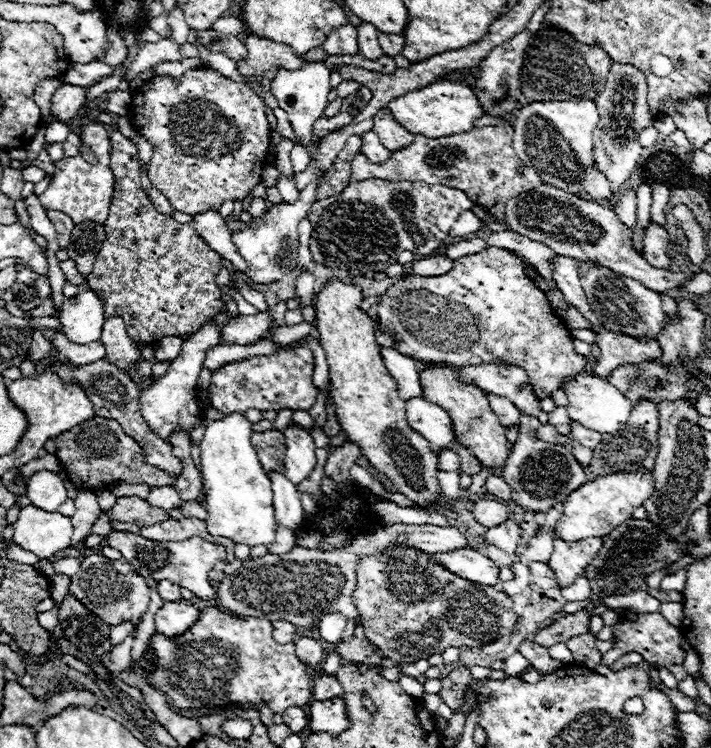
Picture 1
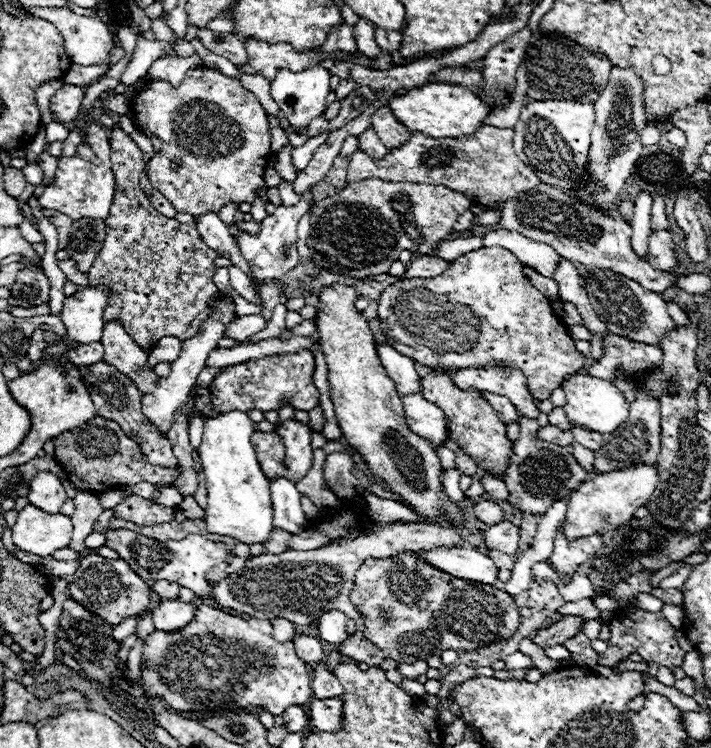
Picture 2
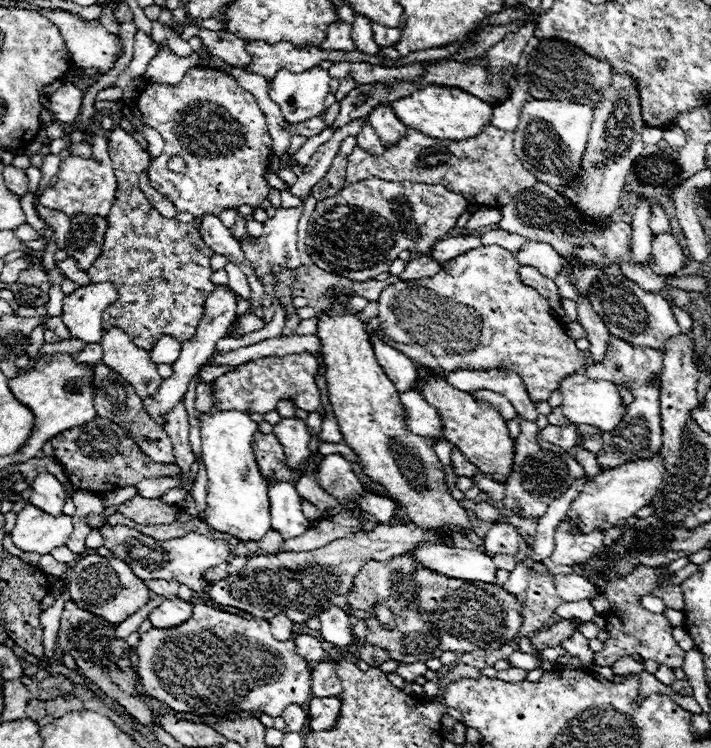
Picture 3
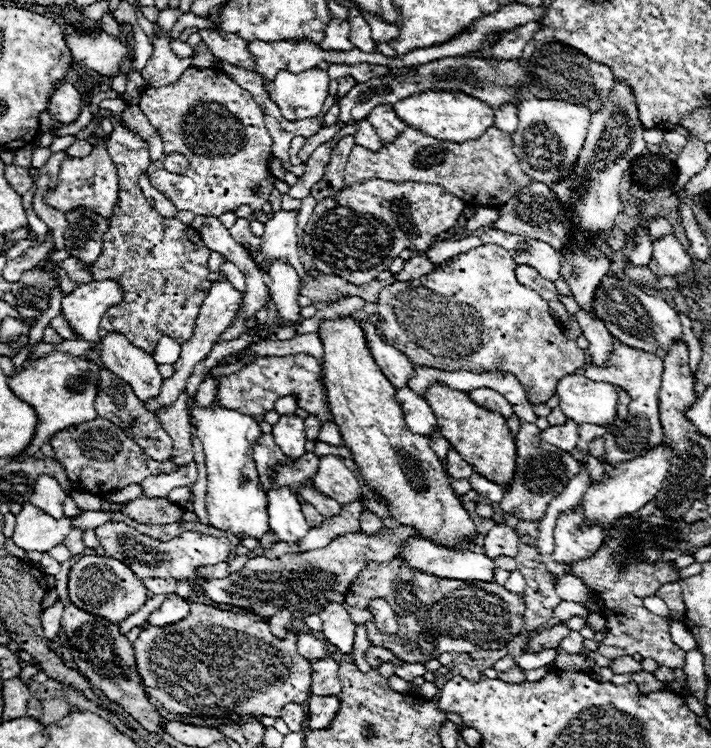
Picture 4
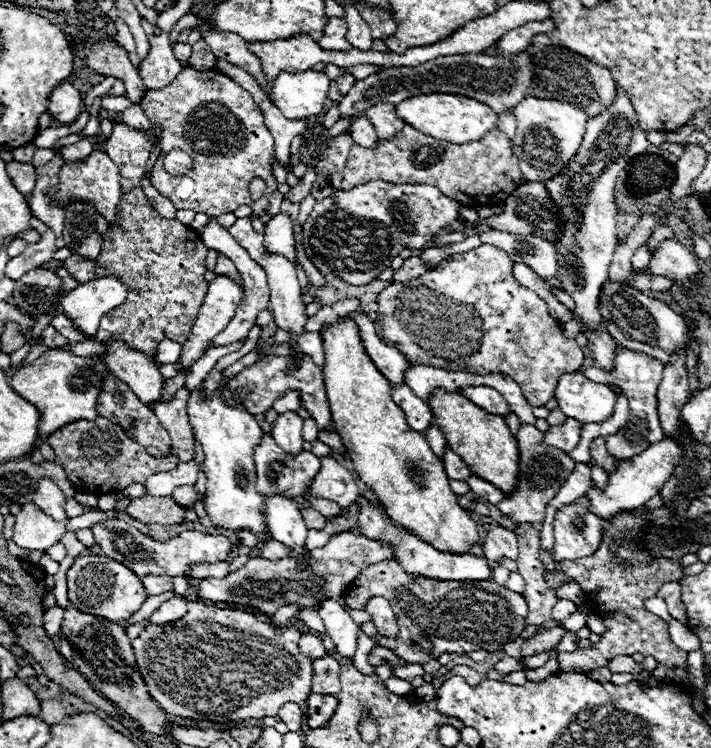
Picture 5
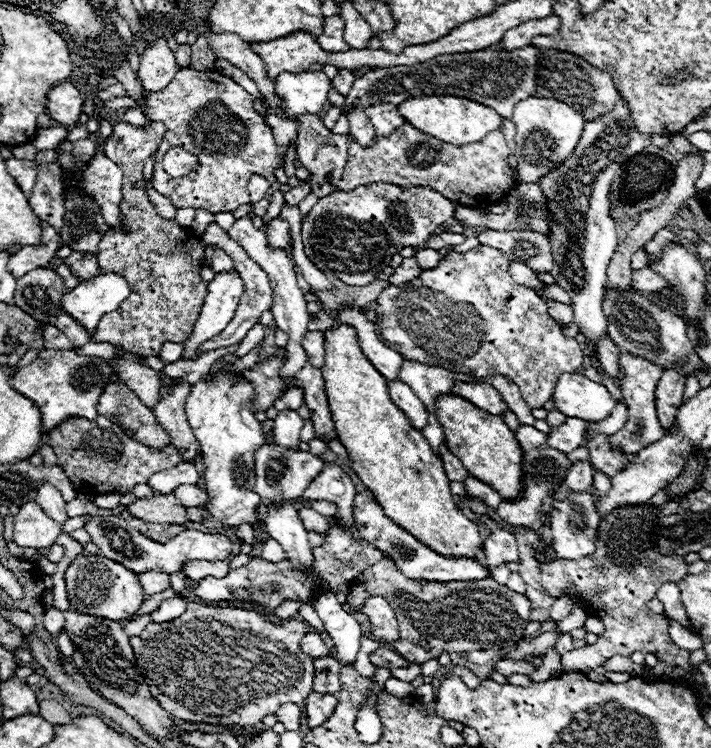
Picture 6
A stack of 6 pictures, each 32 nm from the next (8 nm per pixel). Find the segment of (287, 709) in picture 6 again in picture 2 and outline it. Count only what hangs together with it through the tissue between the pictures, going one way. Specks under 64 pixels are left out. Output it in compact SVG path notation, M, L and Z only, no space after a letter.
M288 706L286 712L282 714L282 718L290 732L302 732L304 726L308 724L308 716L300 706Z

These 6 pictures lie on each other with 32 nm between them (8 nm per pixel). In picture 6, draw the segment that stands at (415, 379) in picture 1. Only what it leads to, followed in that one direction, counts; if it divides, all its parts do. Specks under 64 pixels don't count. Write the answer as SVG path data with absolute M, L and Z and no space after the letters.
M346 310L342 314L336 316L336 322L350 322L356 330L358 330L358 340L360 346L364 350L364 354L370 358L370 362L374 362L374 368L386 378L386 380L400 380L400 368L404 362L404 356L386 346L374 332L374 324L358 310Z

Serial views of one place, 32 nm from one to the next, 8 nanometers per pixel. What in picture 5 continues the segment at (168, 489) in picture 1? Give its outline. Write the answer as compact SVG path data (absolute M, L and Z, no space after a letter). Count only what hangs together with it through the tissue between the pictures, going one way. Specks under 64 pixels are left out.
M178 486L172 490L170 494L174 498L174 502L178 502L180 506L192 506L198 498L198 492L194 490L194 486Z

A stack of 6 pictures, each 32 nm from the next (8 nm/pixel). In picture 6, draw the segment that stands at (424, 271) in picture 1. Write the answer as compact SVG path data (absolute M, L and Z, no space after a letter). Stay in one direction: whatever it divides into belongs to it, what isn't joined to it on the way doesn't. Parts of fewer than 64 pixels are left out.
M412 256L412 258L404 258L402 266L396 268L396 272L390 276L390 284L406 284L410 280L414 280L418 274L422 272L422 268L418 266L418 260Z

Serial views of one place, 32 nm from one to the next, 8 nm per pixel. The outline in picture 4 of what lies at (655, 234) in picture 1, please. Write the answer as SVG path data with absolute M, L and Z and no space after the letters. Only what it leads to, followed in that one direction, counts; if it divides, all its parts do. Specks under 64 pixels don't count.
M668 234L654 242L652 260L648 266L658 276L680 278L680 274L692 268L692 258L686 252L686 248L672 234Z

